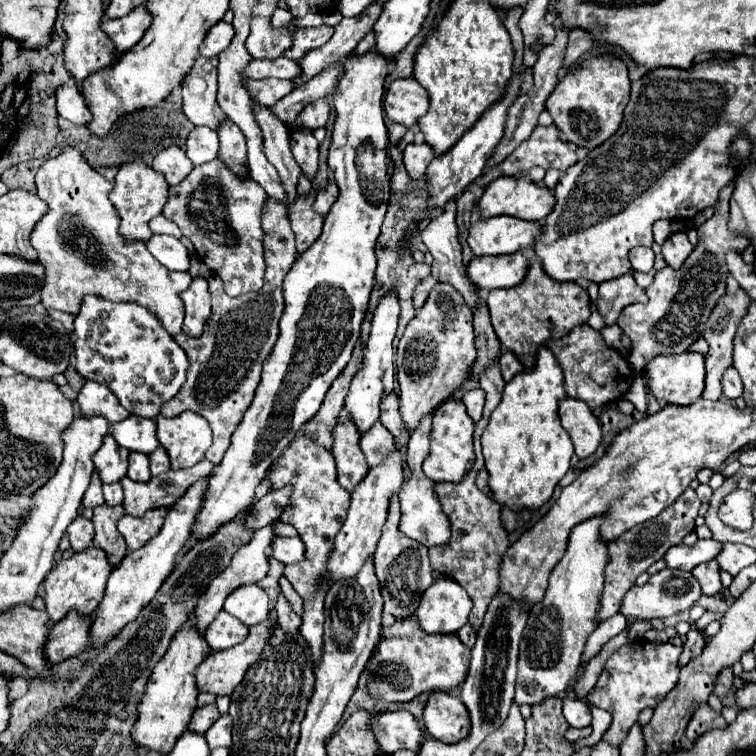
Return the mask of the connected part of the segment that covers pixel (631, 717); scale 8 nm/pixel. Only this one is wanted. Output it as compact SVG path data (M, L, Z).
M634 640L618 648L606 662L604 670L608 672L608 682L602 688L594 688L584 702L602 710L608 710L612 714L612 724L604 732L602 740L620 746L626 738L628 730L636 724L640 710L654 708L658 702L664 700L664 696L676 686L680 664L678 658L682 654L680 646L674 644L654 644L648 640Z

